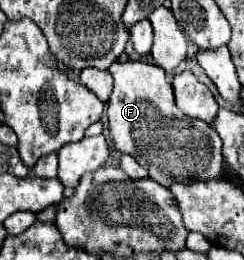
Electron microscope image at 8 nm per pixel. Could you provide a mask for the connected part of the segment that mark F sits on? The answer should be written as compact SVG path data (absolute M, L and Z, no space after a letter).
M116 61L108 71L114 77L114 89L108 97L106 115L108 131L118 153L134 157L140 165L144 161L150 177L164 187L170 187L174 181L220 179L224 157L216 129L178 111L172 83L162 67L146 61Z

